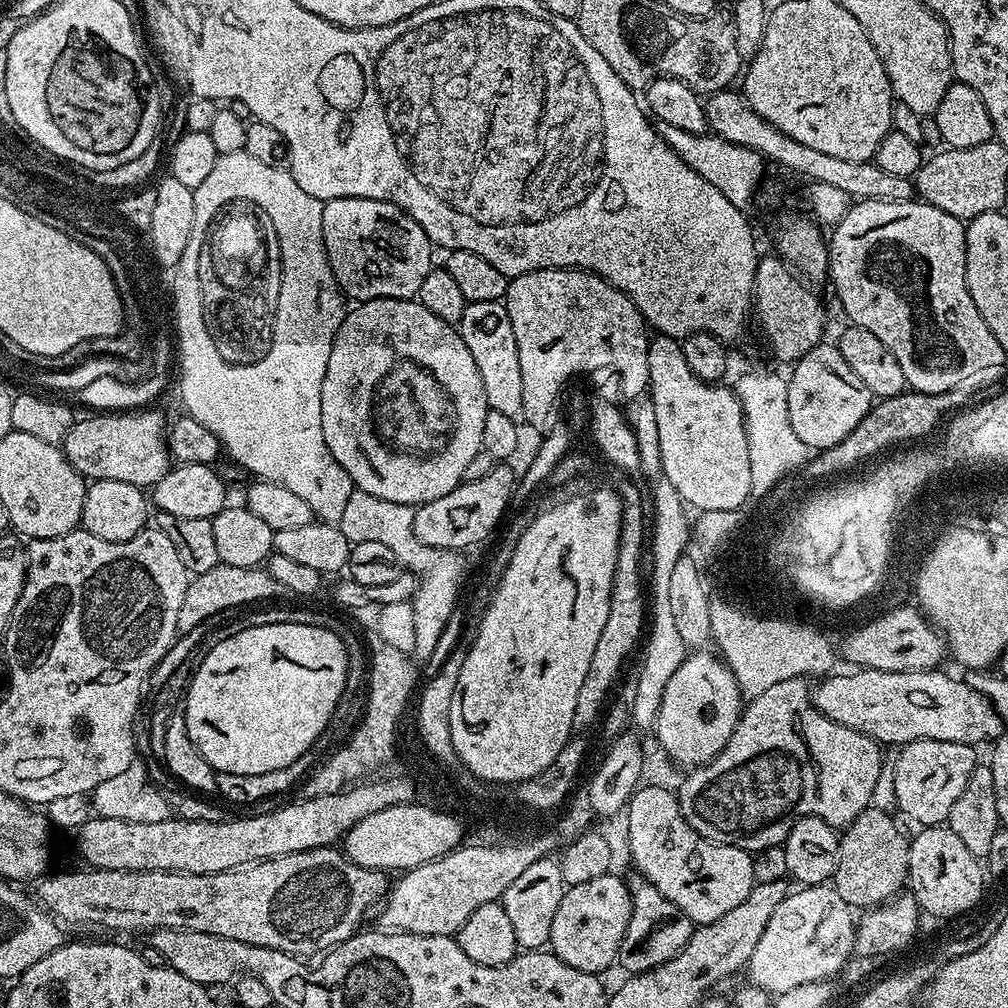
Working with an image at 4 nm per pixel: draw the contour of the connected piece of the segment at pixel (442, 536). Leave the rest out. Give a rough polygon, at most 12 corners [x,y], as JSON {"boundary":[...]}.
{"boundary":[[507,463],[413,514],[418,541],[465,550],[501,527],[518,478]]}

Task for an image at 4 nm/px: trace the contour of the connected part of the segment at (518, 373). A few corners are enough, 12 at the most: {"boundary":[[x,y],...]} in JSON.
{"boundary":[[499,300],[465,303],[458,325],[489,408],[517,422],[522,370]]}

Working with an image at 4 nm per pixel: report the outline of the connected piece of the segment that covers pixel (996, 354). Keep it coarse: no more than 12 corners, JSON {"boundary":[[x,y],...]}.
{"boundary":[[857,200],[828,275],[913,392],[1006,353],[966,282],[965,221]]}

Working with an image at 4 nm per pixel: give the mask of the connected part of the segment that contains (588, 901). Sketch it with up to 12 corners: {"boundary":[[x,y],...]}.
{"boundary":[[614,874],[565,887],[548,944],[566,966],[617,963],[632,913]]}

